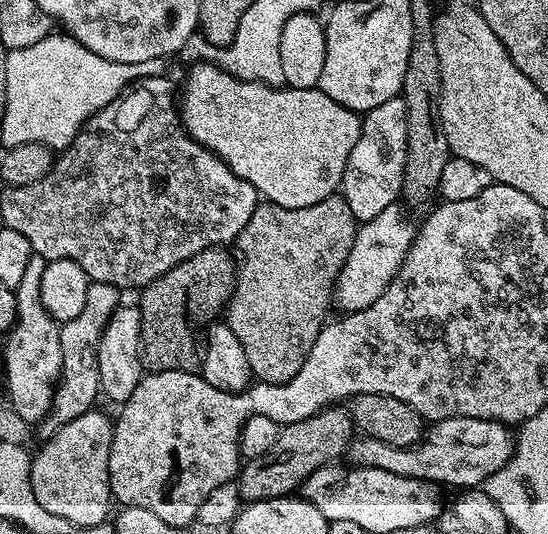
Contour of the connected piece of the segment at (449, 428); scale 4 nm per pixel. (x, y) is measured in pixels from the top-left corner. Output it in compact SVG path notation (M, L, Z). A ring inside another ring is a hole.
M445 418L436 420L424 431L422 440L411 448L394 448L385 442L377 442L372 436L360 435L349 449L350 463L361 468L376 468L389 470L389 474L401 474L414 480L425 480L429 484L444 486L448 484L454 490L464 488L478 488L486 485L487 480L509 462L511 453L515 450L515 440L510 427L496 420L485 418Z

